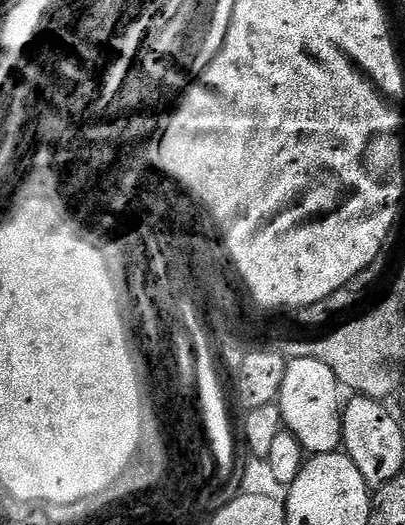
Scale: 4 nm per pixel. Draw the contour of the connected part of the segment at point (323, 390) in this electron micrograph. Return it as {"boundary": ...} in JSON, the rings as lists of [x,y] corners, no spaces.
{"boundary":[[[306,357],[298,358],[288,362],[278,395],[277,404],[282,415],[282,426],[295,436],[295,440],[299,442],[299,446],[303,448],[304,452],[311,455],[329,455],[338,452],[343,442],[344,409],[341,399],[339,403],[339,391],[341,392],[339,379],[333,373],[333,369],[329,369],[329,365],[325,365],[325,361]]]}

